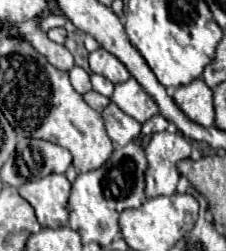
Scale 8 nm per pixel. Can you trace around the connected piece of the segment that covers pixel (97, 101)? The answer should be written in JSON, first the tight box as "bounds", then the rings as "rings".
{"bounds":[84,92,110,112],"rings":[[[88,92],[88,94],[84,94],[84,100],[94,108],[94,110],[98,110],[98,112],[102,112],[108,104],[110,104],[110,100],[106,98],[106,96],[102,96],[102,94],[98,94],[98,92]]]}

